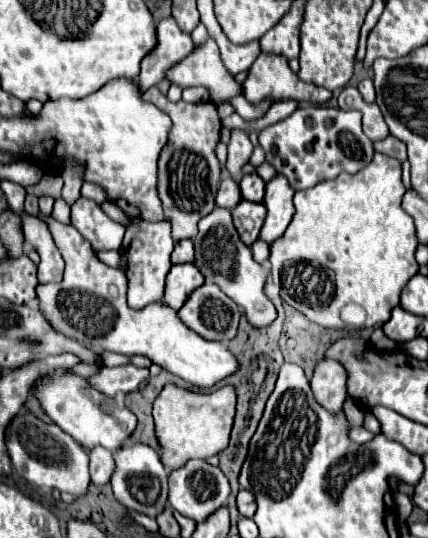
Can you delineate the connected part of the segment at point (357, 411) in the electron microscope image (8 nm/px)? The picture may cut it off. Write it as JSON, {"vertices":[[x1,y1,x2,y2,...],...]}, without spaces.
{"vertices":[[347,398,347,400,345,400,345,404,343,404,343,410,345,410,347,420,349,420,349,424,351,424,351,426,361,426,363,416,365,416,365,412,363,412,363,406,361,406,361,404,357,404,353,398]]}

